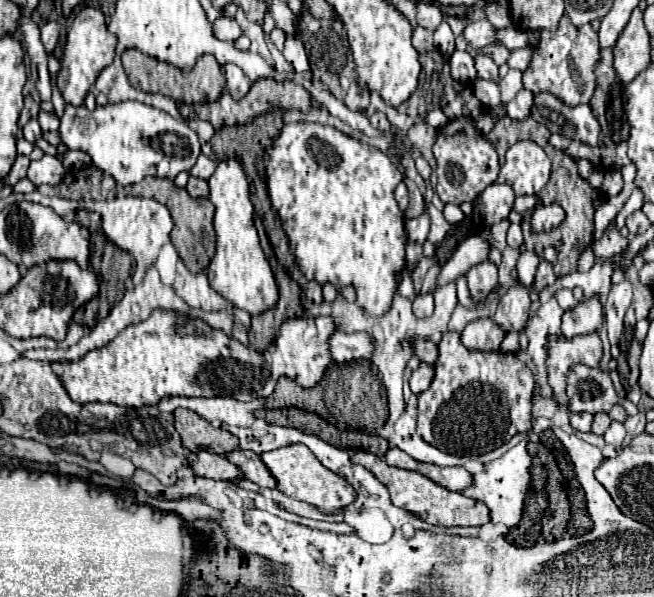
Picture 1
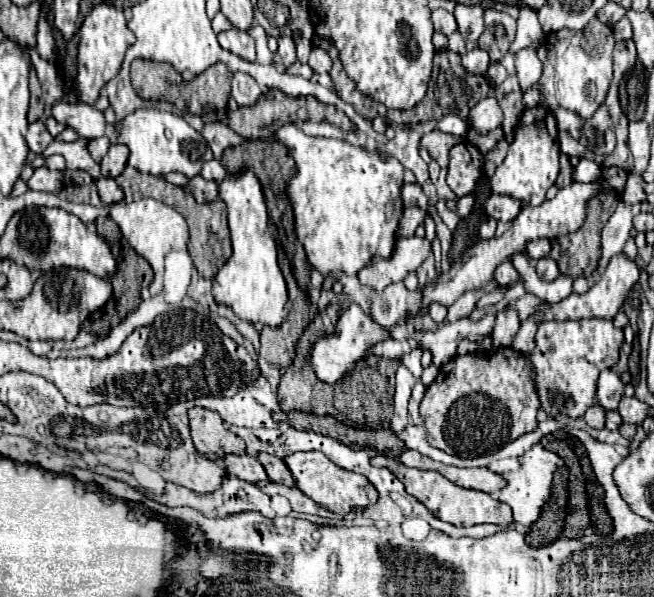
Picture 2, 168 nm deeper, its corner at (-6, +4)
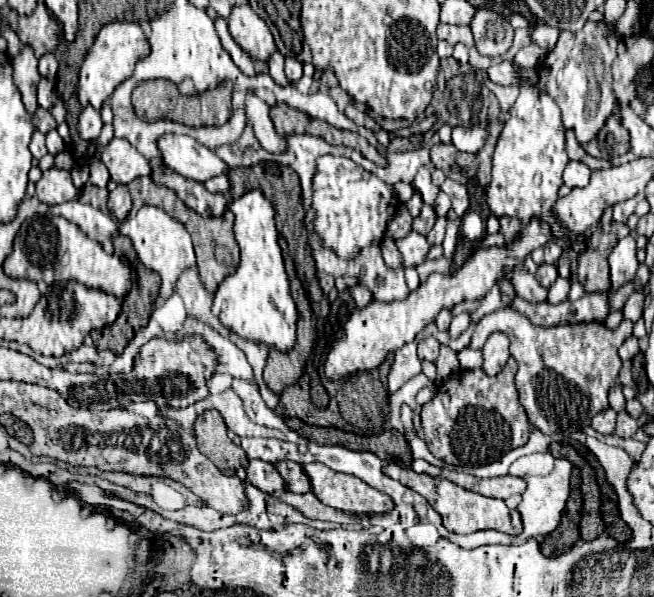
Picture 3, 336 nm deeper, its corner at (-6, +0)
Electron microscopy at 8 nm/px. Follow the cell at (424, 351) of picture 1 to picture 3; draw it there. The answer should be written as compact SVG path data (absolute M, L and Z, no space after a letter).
M506 307L480 319L470 347L480 349L494 331L508 335L510 353L520 359L514 383L528 421L544 435L552 435L558 431L580 431L590 425L596 413L608 409L608 391L618 383L618 371L622 367L618 347L632 335L632 321L624 319L614 331L598 321L536 327L526 317Z

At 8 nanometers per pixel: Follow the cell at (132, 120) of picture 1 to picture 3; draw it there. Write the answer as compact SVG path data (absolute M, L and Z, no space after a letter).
M170 133L158 141L158 147L162 151L164 165L186 179L204 183L228 171L228 165L224 165L224 161L216 157L214 151L200 145L192 137Z

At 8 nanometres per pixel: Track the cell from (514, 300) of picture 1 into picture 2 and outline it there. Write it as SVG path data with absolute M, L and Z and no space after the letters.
M514 309L500 311L496 315L496 325L494 325L494 331L492 331L494 349L510 347L514 335L518 333L518 327L520 327L520 319L518 319L518 313Z

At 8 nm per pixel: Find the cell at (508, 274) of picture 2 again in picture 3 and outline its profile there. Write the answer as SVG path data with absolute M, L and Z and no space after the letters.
M518 267L510 273L510 283L518 297L524 297L530 303L542 303L548 299L548 289L542 287L536 277L532 277L526 269Z

